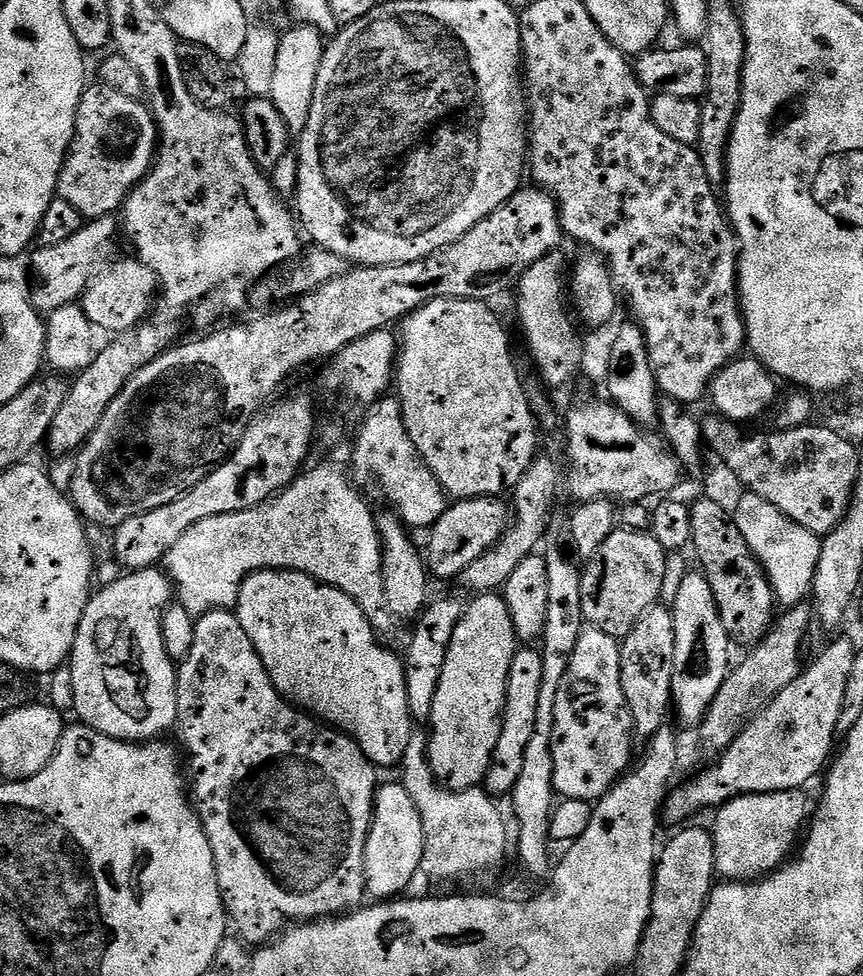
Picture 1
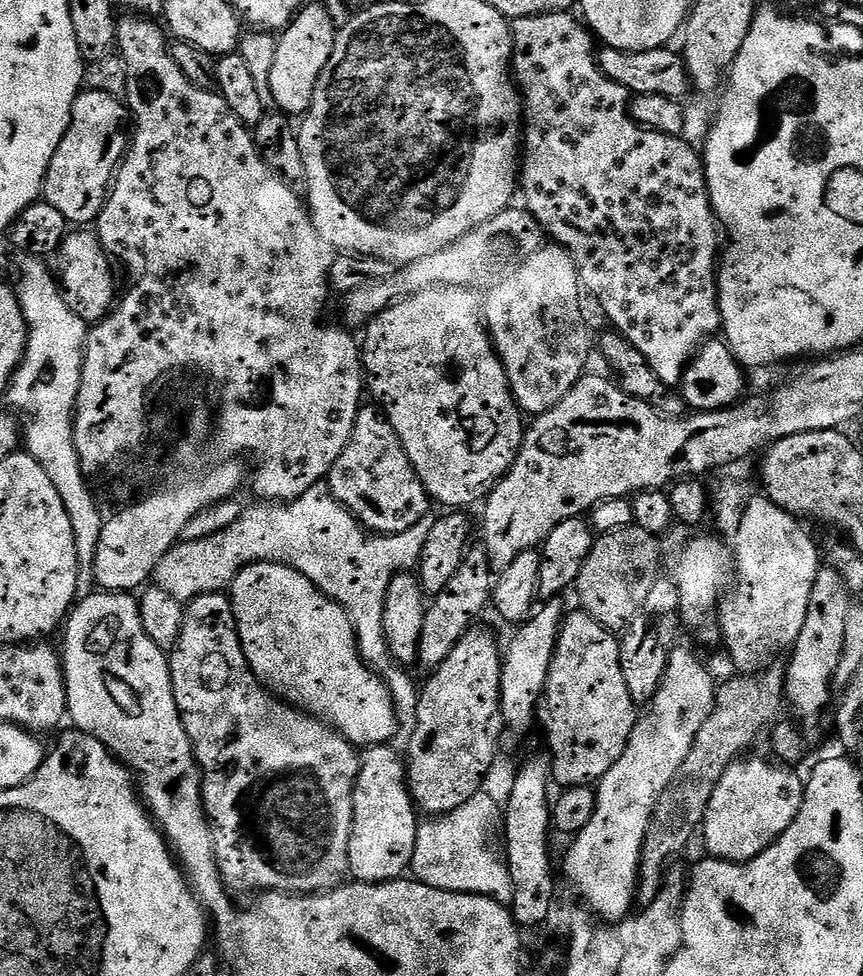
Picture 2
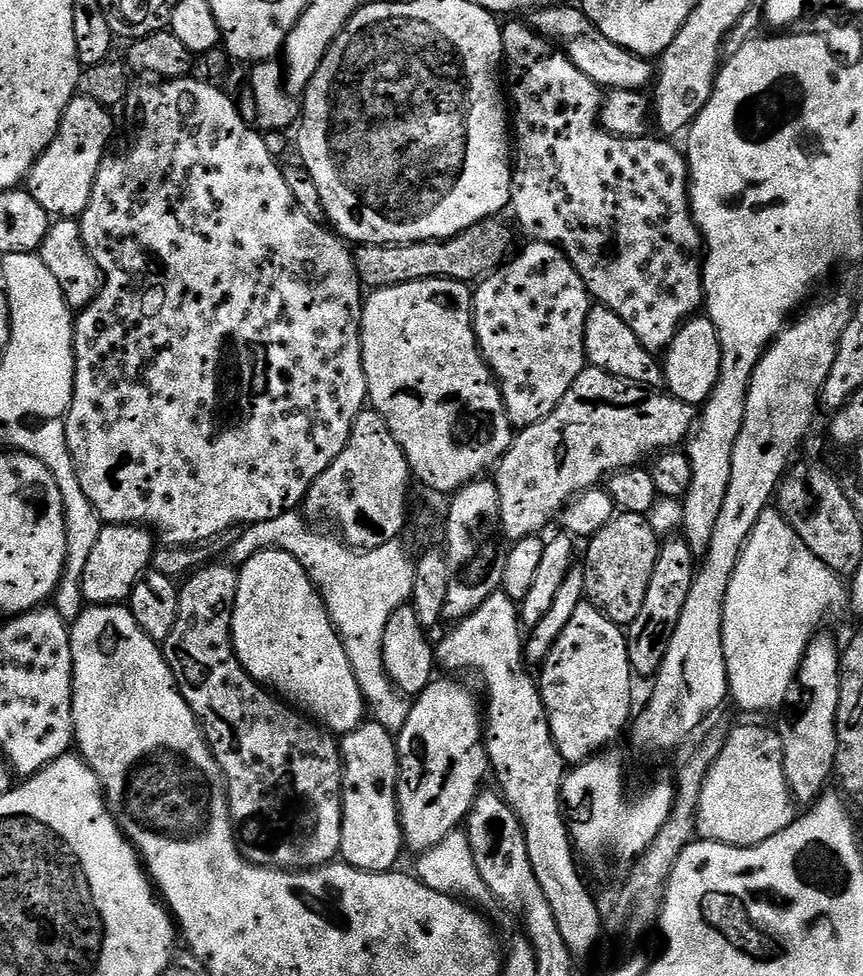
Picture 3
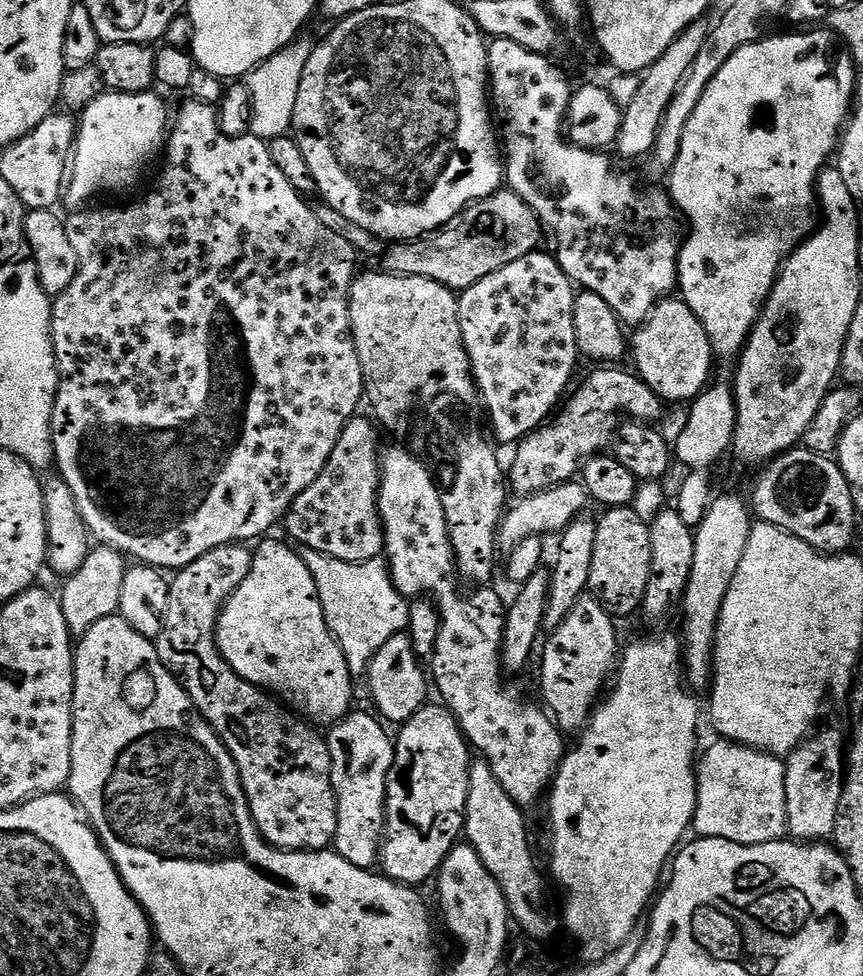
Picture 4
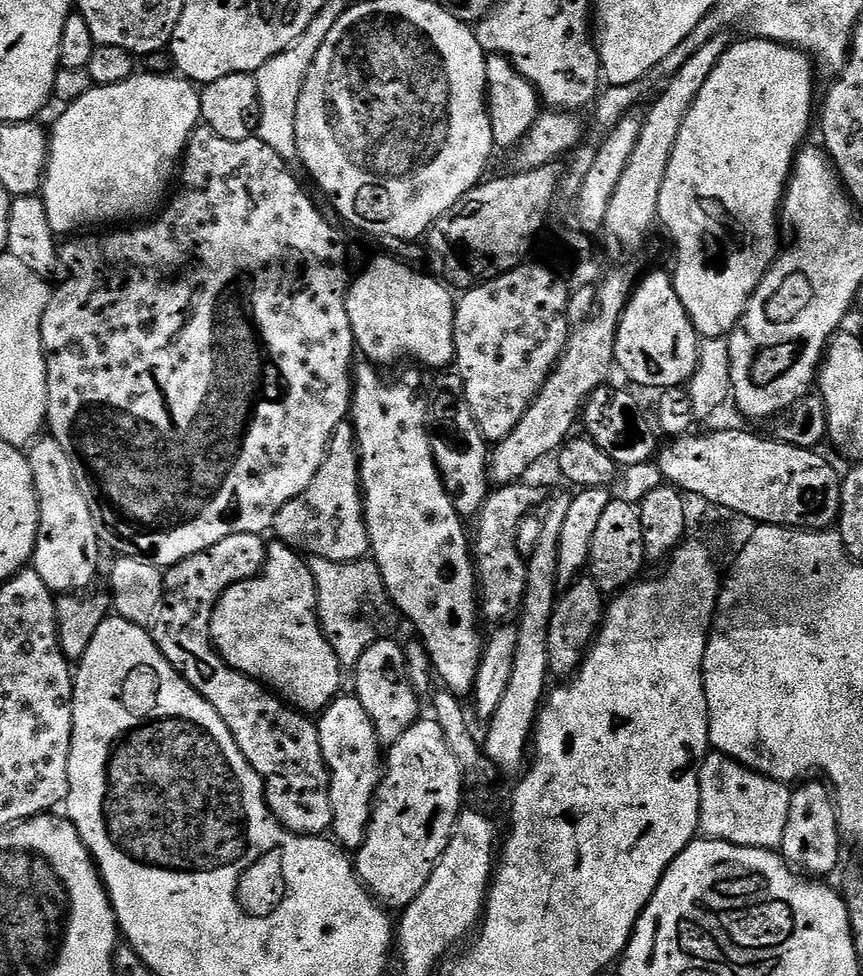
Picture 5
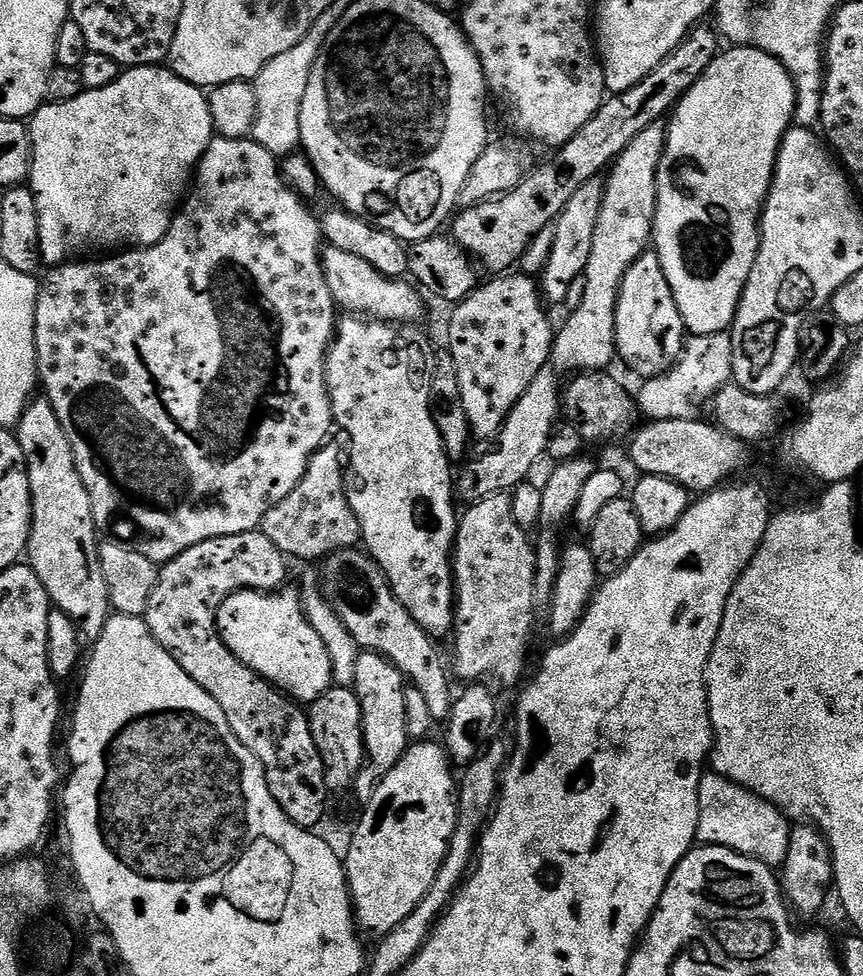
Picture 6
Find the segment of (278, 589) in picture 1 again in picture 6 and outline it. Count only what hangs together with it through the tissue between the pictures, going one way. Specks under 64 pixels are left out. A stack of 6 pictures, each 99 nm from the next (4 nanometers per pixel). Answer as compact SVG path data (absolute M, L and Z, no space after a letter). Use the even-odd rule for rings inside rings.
M285 587L275 592L233 592L216 615L216 625L224 644L250 670L254 670L262 679L268 681L274 688L280 689L285 696L301 705L310 706L321 694L333 687L330 654L326 654L326 645L314 626L304 613L304 605L300 602L300 593L295 587Z

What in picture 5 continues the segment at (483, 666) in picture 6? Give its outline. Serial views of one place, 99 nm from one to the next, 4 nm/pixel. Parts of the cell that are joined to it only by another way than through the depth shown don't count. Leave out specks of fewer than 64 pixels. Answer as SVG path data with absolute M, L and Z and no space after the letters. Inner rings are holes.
M517 482L515 484L506 484L500 487L497 487L495 490L489 491L488 498L484 503L482 510L478 519L475 521L476 524L476 536L474 532L474 563L476 565L476 575L478 577L478 600L482 605L482 616L485 621L488 620L500 620L496 622L504 622L507 616L515 617L520 611L520 603L524 597L524 591L526 590L526 574L524 573L524 566L526 563L525 557L521 556L518 546L516 545L516 535L518 534L518 526L522 522L524 516L529 515L533 510L536 510L536 507L543 505L546 500L546 495L540 488L535 488L534 485L528 484L529 482Z

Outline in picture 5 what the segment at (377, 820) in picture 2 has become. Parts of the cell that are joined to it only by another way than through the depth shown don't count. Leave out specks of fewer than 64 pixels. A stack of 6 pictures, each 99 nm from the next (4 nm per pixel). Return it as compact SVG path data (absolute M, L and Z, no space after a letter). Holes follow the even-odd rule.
M341 694L319 713L320 745L330 778L331 835L345 850L358 850L366 838L372 817L372 801L384 779L386 760L382 755L382 741L378 738L370 714L354 694Z

